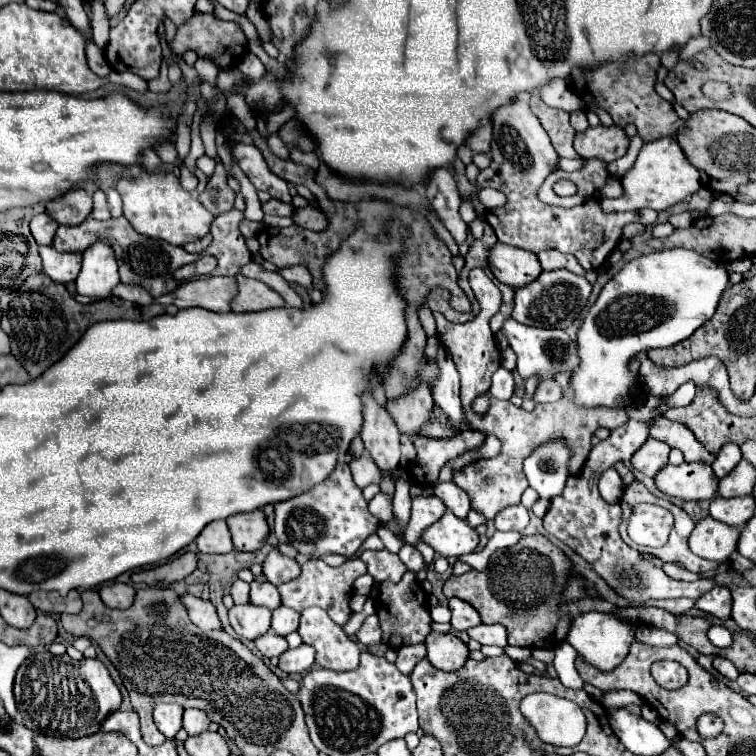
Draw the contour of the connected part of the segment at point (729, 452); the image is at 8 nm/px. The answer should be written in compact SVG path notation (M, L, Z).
M725 444L725 446L719 450L719 454L717 454L715 462L711 464L711 468L713 468L713 472L715 472L717 478L723 478L723 476L727 476L739 462L741 462L741 450L739 450L739 446L737 446L737 444Z

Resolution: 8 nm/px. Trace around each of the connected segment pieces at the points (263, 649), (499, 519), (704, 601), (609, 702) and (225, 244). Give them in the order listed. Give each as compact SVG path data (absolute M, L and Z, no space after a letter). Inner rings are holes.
M267 632L255 640L255 646L263 656L273 658L273 656L281 656L287 650L287 640L283 636L277 636L275 632Z
M523 504L509 506L495 516L495 528L497 530L517 530L517 532L521 532L527 524L529 524L529 512Z
M713 586L709 592L697 598L695 606L707 614L713 614L717 618L729 618L731 614L731 590L727 586Z
M611 690L611 692L605 692L601 696L601 704L607 710L613 710L613 708L623 708L627 704L641 706L643 700L641 700L641 696L637 696L635 692L629 692L629 690Z
M231 210L213 220L211 224L213 242L203 252L203 256L217 258L217 266L211 274L235 276L241 270L241 266L251 262L251 252L247 246L243 246L243 234L239 230L241 222L243 222L241 210Z

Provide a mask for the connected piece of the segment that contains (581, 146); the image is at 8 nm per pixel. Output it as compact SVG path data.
M597 126L597 128L587 128L585 132L579 132L575 136L573 146L581 158L599 158L603 162L613 162L627 152L629 138L619 126L611 126L611 128Z

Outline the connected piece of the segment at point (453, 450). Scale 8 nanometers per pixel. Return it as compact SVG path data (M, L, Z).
M463 428L453 438L415 438L417 458L411 462L411 480L419 484L435 484L439 478L439 470L447 464L447 460L461 456L467 450L477 450L485 442L485 434L479 430Z

